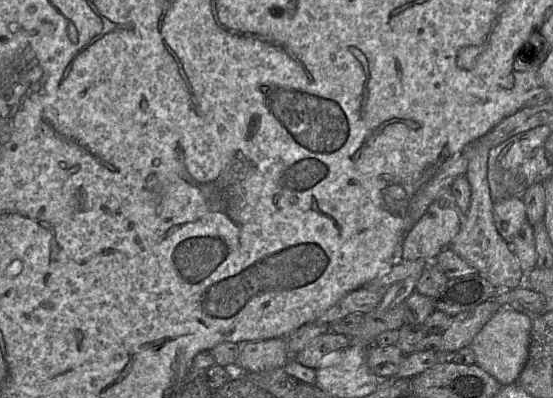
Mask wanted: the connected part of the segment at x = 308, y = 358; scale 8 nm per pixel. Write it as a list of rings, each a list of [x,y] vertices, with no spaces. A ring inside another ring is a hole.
[[[327,331],[314,338],[302,351],[291,358],[294,358],[294,360],[304,366],[316,370],[320,366],[320,362],[325,355],[349,346],[349,337]]]

